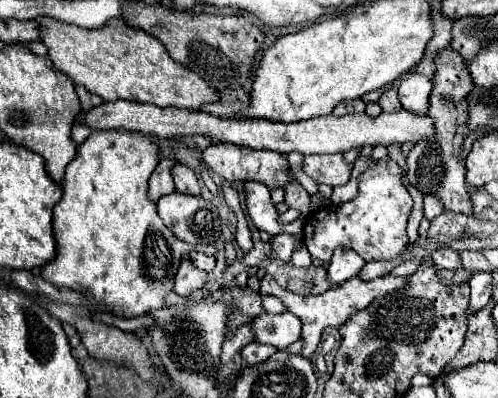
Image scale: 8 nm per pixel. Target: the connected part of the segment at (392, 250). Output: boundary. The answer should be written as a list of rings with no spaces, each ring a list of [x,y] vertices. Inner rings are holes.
[[[391,158],[375,162],[375,166],[359,176],[359,194],[355,200],[311,212],[305,218],[303,236],[309,254],[321,262],[329,262],[335,248],[353,248],[365,262],[399,258],[407,246],[405,226],[413,206],[411,194],[401,184],[401,174],[403,170]]]

